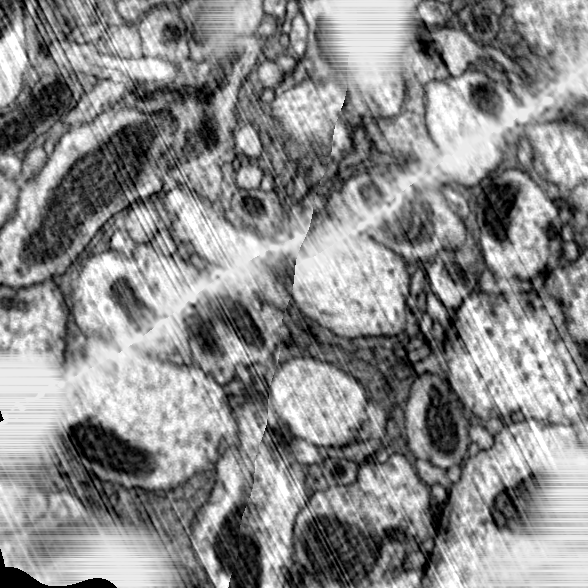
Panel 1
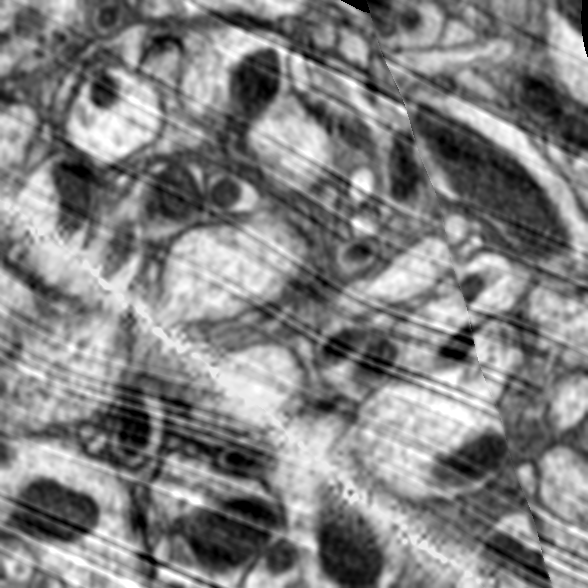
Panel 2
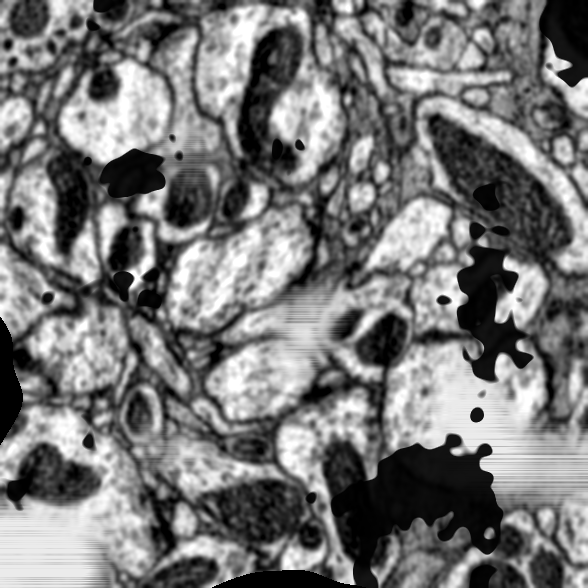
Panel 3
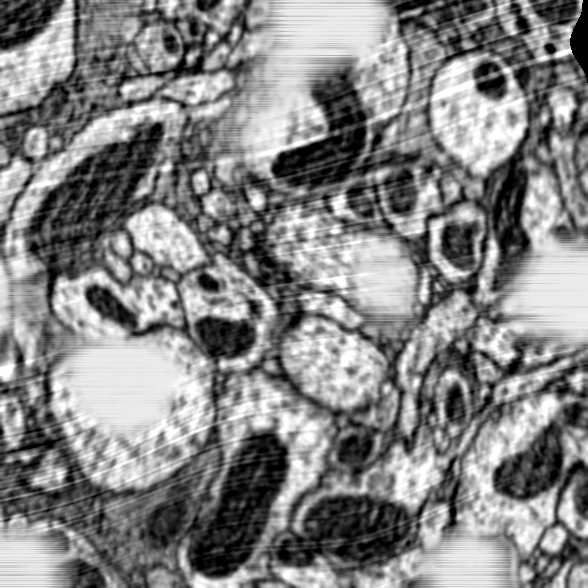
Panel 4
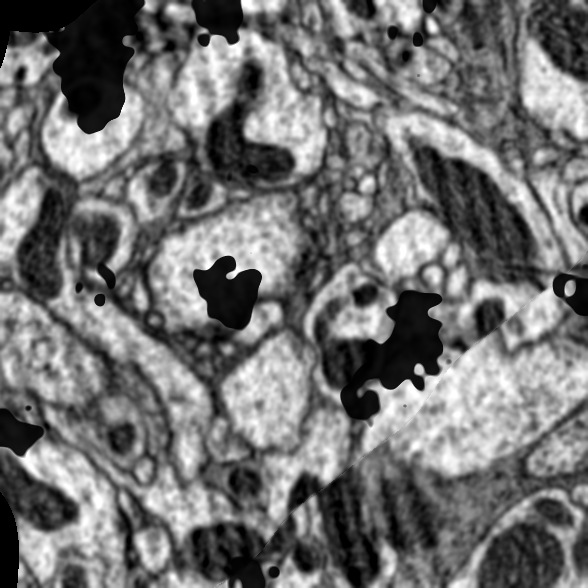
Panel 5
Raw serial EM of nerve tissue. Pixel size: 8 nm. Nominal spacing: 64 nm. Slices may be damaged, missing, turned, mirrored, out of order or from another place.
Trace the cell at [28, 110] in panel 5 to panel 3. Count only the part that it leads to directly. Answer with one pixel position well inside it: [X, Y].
[14, 117]

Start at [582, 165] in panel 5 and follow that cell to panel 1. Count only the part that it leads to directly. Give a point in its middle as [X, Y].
[10, 166]

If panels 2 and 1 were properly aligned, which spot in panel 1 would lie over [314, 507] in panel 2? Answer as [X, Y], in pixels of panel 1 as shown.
[267, 522]

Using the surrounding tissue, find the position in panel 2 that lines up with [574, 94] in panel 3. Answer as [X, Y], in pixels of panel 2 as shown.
[561, 70]

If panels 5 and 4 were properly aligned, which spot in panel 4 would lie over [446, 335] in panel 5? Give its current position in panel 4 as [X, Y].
[139, 314]

